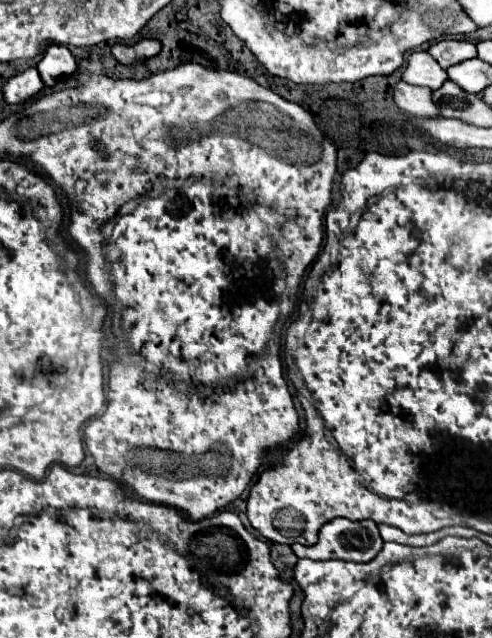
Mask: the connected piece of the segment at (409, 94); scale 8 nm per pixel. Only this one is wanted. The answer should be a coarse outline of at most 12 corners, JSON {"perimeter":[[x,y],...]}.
{"perimeter":[[398,82],[392,98],[402,112],[438,116],[428,88]]}

